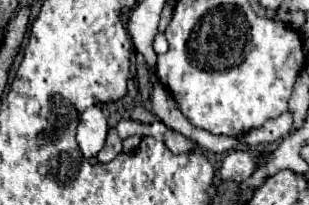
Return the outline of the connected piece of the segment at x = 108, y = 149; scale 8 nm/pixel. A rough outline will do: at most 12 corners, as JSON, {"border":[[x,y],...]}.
{"border":[[116,129],[108,131],[106,145],[96,155],[100,163],[112,161],[122,151]]}

